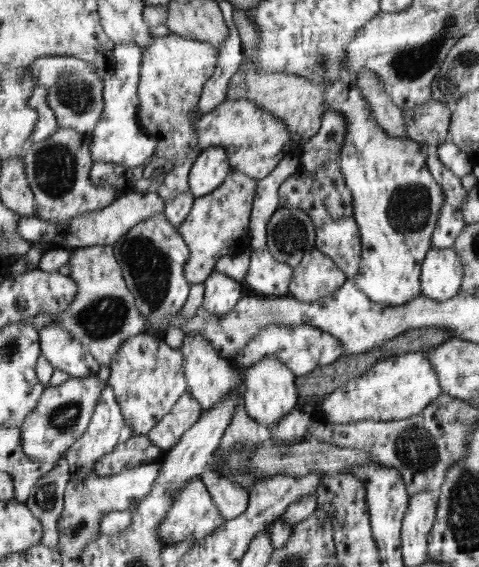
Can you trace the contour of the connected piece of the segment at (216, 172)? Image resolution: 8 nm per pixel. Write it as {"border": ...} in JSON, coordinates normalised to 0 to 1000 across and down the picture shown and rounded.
{"border":[[[463,259],[424,263],[399,296],[397,339],[407,349],[432,346],[474,316],[480,305],[474,266]]]}

